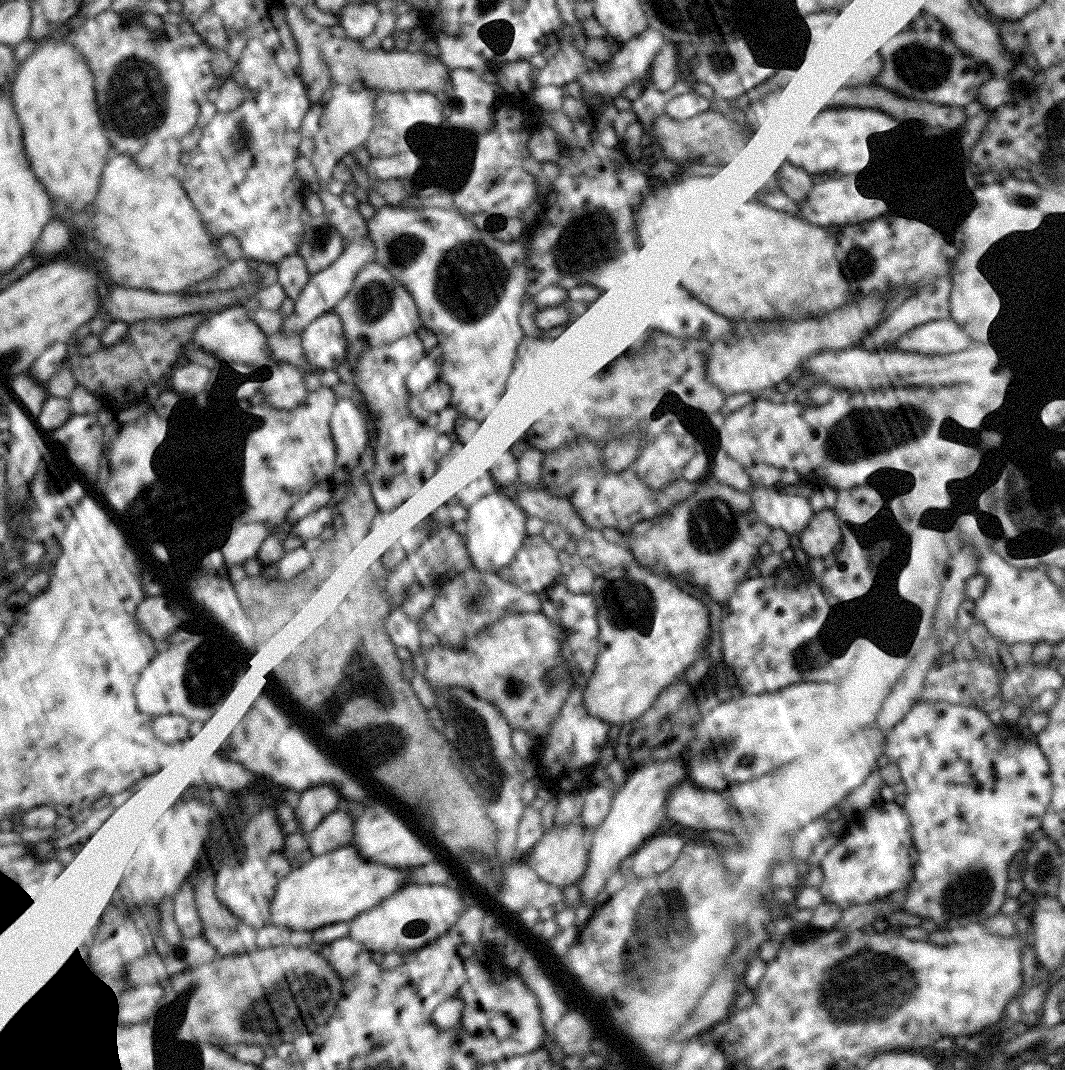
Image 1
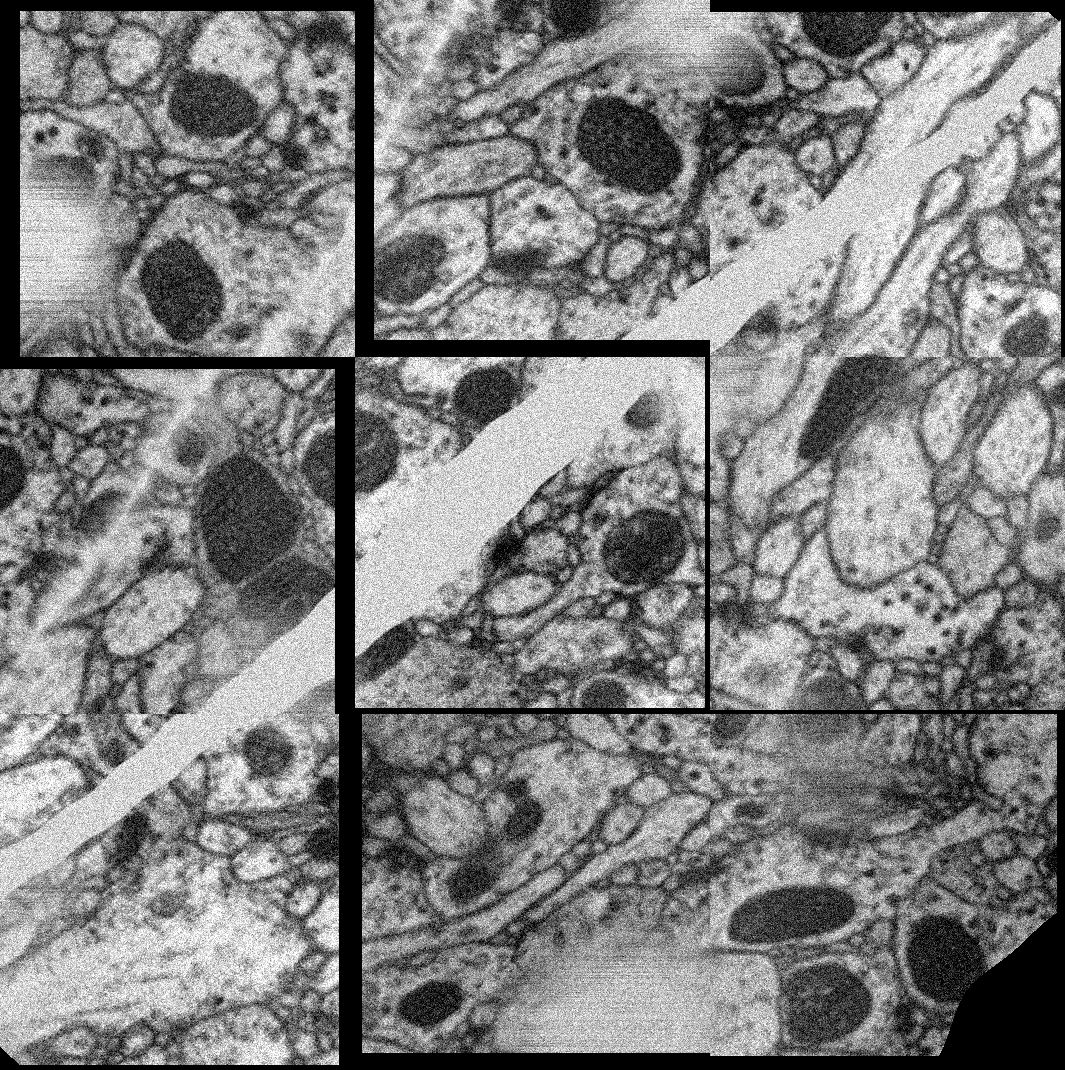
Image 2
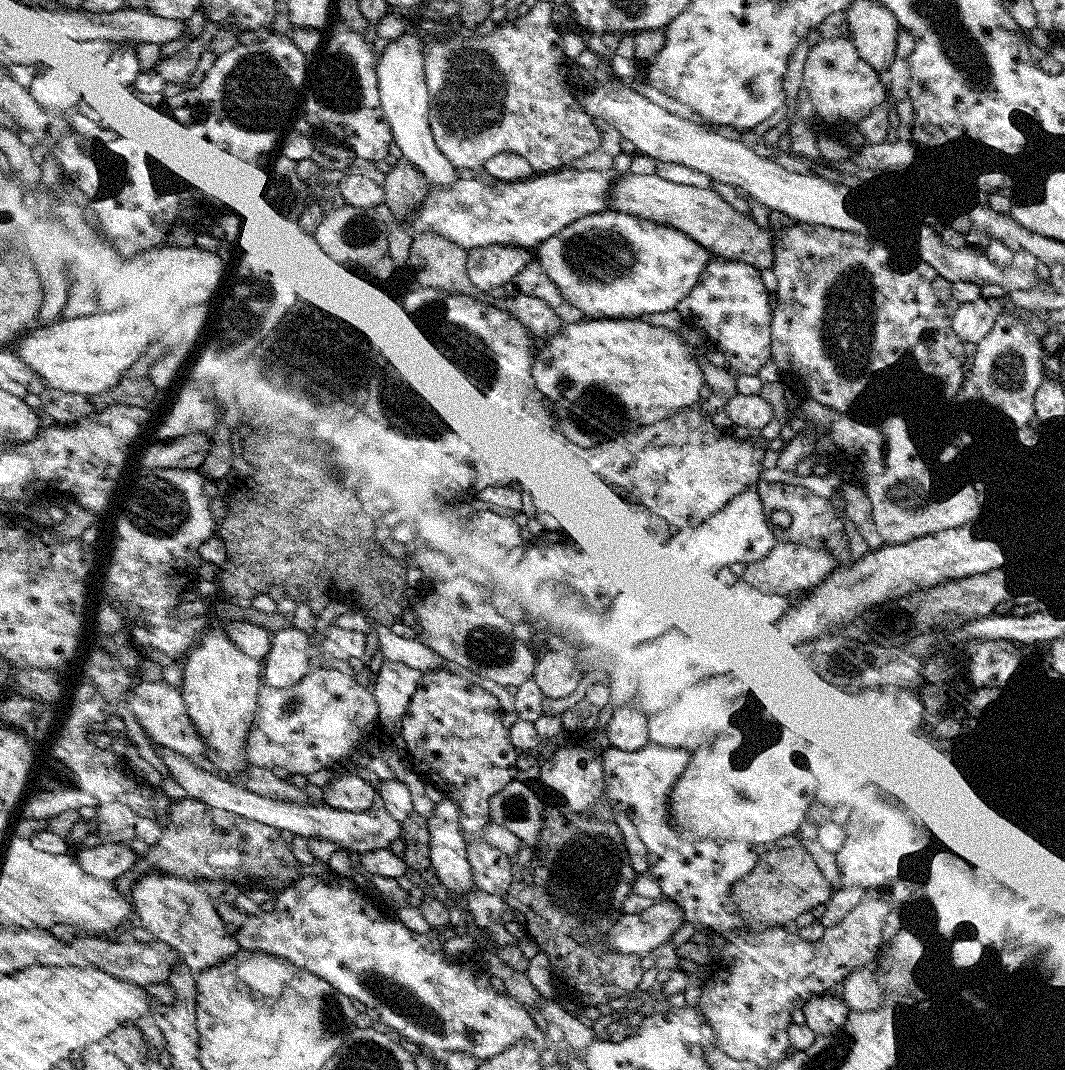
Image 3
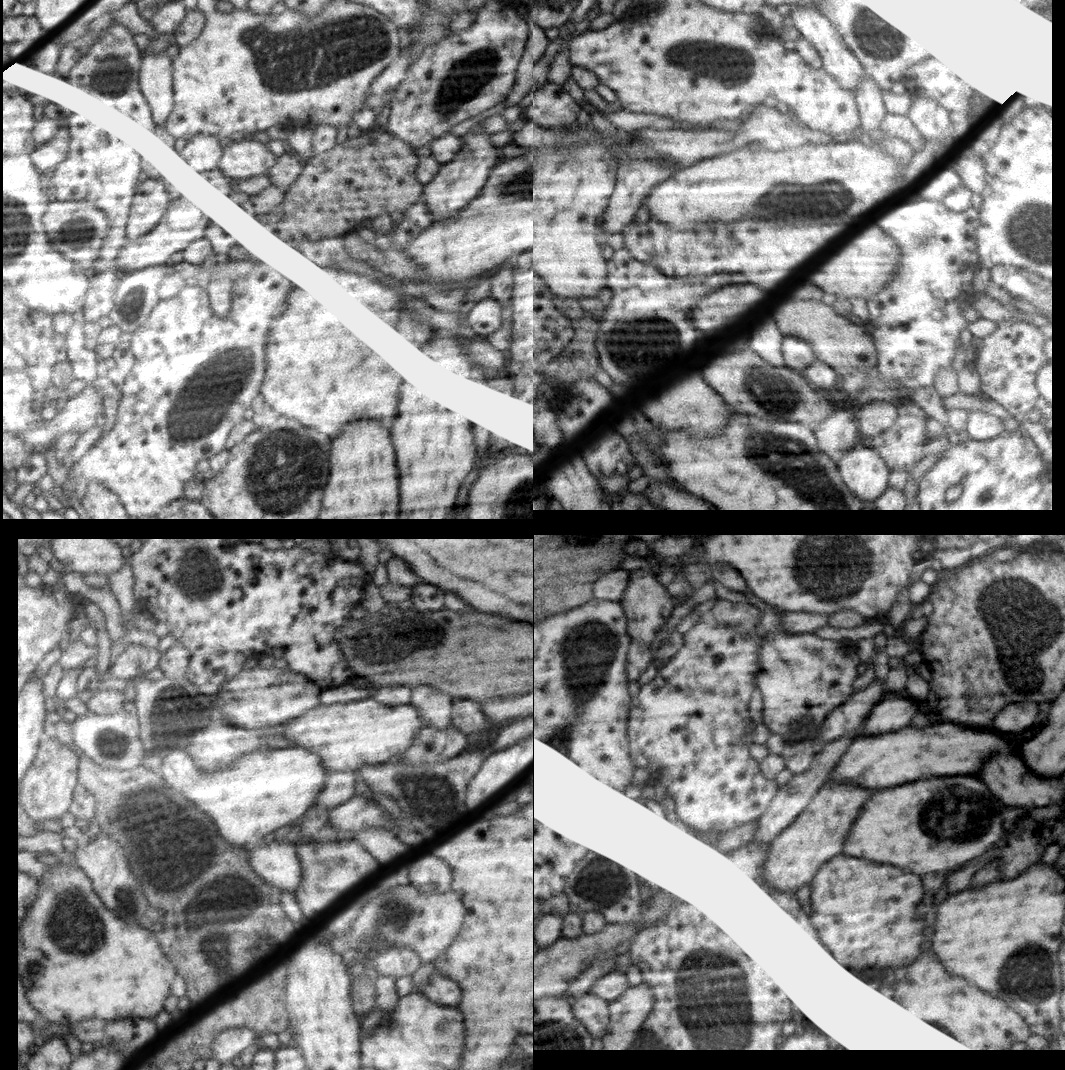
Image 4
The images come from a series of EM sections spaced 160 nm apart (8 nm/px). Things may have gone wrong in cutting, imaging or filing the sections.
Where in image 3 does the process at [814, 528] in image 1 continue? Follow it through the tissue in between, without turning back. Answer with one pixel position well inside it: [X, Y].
[750, 412]

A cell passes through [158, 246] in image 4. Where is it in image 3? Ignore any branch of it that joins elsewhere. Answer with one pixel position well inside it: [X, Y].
[356, 831]

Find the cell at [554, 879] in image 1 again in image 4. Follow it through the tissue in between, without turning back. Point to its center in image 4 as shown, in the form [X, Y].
[44, 793]

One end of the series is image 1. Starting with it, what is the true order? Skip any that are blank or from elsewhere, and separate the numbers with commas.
1, 4, 2, 3

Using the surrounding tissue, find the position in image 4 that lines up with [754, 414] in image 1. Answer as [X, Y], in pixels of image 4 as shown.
[826, 122]

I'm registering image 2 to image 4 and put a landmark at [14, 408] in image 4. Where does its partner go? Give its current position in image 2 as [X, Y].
[898, 755]

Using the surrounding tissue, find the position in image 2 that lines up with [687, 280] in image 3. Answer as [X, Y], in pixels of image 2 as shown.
[480, 230]

